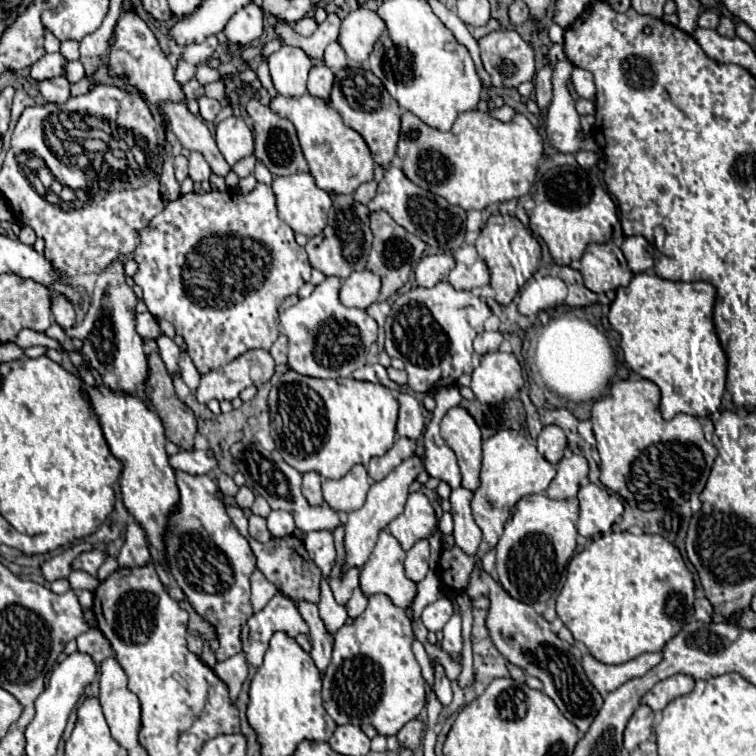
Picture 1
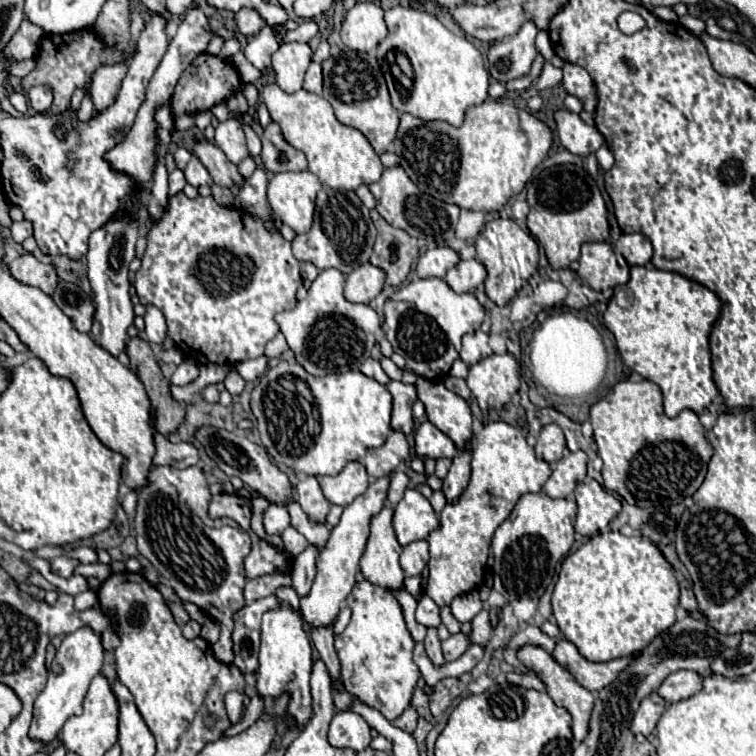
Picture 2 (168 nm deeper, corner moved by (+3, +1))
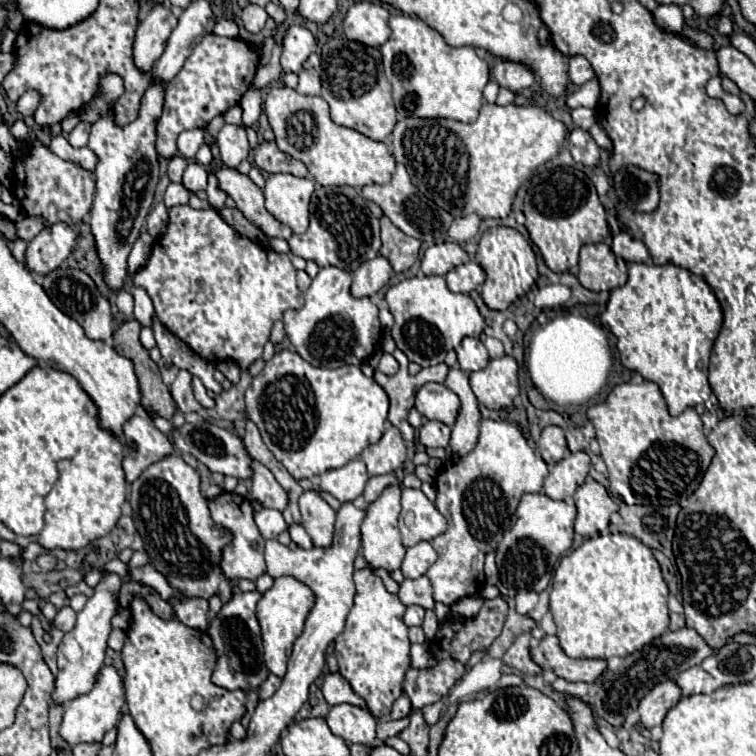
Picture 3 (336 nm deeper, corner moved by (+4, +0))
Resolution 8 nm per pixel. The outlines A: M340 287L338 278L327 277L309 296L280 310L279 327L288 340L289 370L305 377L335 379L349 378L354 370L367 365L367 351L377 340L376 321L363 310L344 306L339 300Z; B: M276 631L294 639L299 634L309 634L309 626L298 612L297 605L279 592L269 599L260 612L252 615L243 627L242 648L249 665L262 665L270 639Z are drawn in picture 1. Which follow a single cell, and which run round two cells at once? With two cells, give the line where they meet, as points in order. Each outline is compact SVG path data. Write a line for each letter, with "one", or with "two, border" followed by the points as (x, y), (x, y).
A: one
B: one

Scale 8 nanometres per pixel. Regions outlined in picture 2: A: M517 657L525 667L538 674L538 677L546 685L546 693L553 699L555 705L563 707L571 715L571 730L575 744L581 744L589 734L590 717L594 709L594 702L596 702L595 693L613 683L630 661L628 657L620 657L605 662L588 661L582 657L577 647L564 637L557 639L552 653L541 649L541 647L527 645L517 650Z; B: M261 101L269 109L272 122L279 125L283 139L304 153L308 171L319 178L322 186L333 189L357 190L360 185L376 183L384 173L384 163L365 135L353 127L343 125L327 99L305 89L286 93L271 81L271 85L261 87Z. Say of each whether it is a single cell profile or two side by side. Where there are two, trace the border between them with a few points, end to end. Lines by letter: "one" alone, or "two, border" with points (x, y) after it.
A: two, border (551, 653), (550, 655), (554, 660), (580, 684), (594, 693)
B: one

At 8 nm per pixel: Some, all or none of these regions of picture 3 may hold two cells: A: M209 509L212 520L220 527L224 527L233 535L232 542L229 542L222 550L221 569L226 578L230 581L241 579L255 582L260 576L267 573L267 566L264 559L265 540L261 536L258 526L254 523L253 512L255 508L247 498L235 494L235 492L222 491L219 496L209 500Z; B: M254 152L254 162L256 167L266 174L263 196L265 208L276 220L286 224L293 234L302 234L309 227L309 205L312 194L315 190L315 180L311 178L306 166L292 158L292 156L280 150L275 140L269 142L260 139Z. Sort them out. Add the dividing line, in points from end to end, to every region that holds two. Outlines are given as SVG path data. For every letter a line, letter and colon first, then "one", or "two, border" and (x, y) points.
A: one
B: two, border (266, 174), (286, 172), (299, 177), (309, 176)

